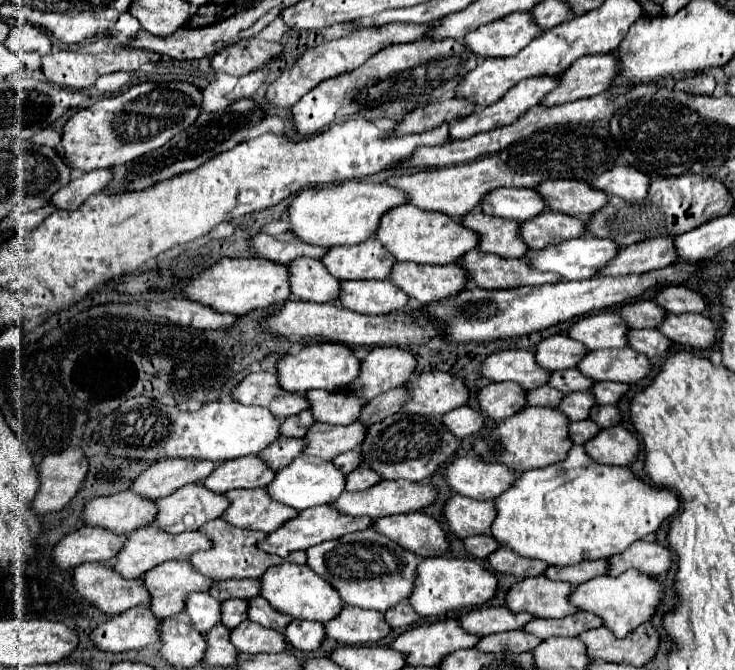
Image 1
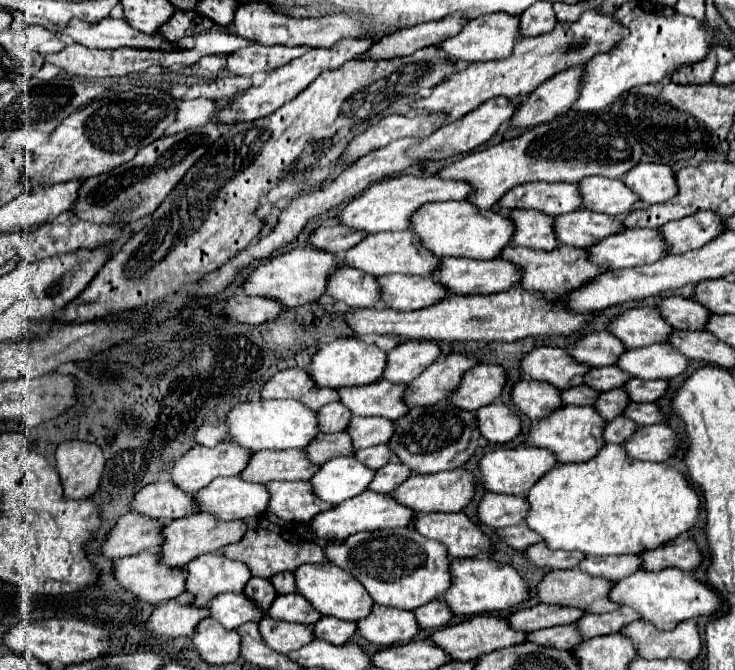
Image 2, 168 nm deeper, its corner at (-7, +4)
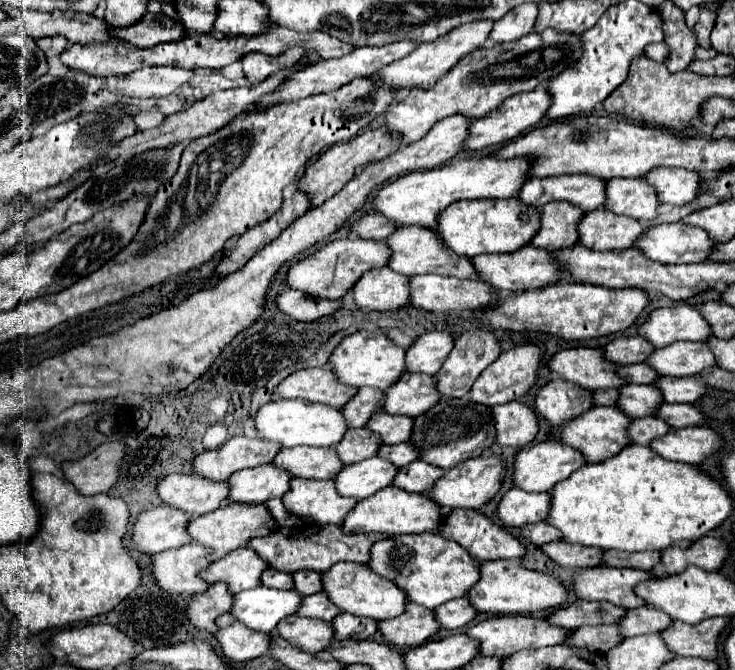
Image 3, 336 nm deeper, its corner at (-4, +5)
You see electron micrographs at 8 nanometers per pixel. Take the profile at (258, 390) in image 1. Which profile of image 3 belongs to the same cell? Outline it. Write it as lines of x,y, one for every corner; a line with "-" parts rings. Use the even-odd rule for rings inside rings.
305,368
289,374
277,388
277,398
305,398
311,402
341,408
357,392
355,386
339,384
329,368

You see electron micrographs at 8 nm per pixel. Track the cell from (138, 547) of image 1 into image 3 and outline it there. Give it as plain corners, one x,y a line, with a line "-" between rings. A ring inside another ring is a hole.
225,504
209,514
203,514
199,518
193,518
187,524
187,534
193,542
199,542
201,546
209,548
209,560
217,560
219,556
225,556
227,552
245,546
255,536
265,536
271,532
271,514
265,504
253,504
253,506
241,506
241,504

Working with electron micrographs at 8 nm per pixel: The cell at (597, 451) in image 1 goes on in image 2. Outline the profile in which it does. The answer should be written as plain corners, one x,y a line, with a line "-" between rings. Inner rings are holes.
668,425
640,427
626,443
624,449
630,457
640,461
666,461
676,453
680,445
678,433

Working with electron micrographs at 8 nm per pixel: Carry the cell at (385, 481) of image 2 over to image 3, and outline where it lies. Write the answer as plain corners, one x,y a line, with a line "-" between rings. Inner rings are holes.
415,460
413,464
399,468
399,472
393,478
393,486
407,490
407,492
427,492
441,474
443,474
441,468
437,470
431,464

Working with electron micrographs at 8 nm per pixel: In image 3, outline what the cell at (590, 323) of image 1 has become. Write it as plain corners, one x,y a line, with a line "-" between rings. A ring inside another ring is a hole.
679,304
673,308
657,308
639,326
637,334
655,346
667,346
677,340
705,340
711,336
709,324
701,318
697,308

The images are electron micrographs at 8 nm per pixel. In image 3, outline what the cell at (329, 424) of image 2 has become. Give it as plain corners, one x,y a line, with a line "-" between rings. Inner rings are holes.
359,388
359,392
341,408
347,426
359,428
365,426
369,416
377,412
377,404
381,404
381,390
377,388

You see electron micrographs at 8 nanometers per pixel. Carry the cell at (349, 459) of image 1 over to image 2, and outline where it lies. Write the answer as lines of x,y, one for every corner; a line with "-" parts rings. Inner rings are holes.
376,445
368,449
358,449
356,459
370,469
380,469
392,459
392,451
388,449
388,445

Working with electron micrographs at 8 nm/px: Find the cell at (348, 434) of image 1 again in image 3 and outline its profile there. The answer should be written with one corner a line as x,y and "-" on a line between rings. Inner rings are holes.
375,412
367,422
367,428
381,436
383,444
409,442
413,420
409,416
391,416
387,412

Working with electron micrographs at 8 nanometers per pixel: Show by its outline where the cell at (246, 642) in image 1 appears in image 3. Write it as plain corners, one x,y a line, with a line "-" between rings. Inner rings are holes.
287,616
277,624
275,632
285,638
291,646
307,654
319,652
321,648
325,648
325,644
331,644
333,640
333,632
327,622
301,616

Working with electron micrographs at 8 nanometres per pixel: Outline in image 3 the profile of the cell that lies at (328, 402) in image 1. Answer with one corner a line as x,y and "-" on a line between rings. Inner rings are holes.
405,372
395,384
385,390
385,398
381,410
387,414
403,414
403,416
419,416
427,412
439,400
435,390
435,378
425,374
409,374

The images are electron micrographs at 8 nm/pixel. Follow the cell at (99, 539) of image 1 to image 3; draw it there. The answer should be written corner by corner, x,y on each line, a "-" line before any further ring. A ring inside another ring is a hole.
157,506
139,512
133,524
129,546
145,554
157,554
187,544
191,542
189,536
185,536
187,522
189,518
183,512
177,512
169,506

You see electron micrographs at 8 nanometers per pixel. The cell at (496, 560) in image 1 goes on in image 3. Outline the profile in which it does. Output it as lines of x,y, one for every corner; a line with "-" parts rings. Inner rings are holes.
565,540
543,544
543,552
563,568
579,570
601,564
601,552
597,552
597,548
585,548
581,544
565,544

